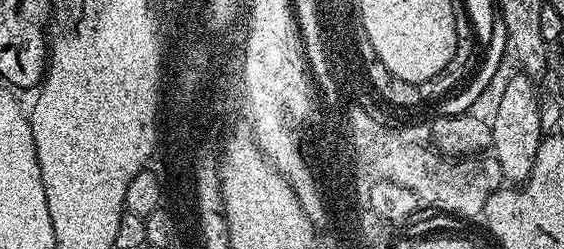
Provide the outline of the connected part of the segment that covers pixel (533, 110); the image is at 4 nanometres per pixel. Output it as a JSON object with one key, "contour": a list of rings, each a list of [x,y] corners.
{"contour":[[[523,72],[516,75],[504,86],[500,99],[496,102],[496,111],[490,116],[493,140],[491,153],[500,165],[500,177],[508,184],[523,184],[534,168],[538,156],[540,139],[540,98],[536,95],[537,83],[534,83]]]}

